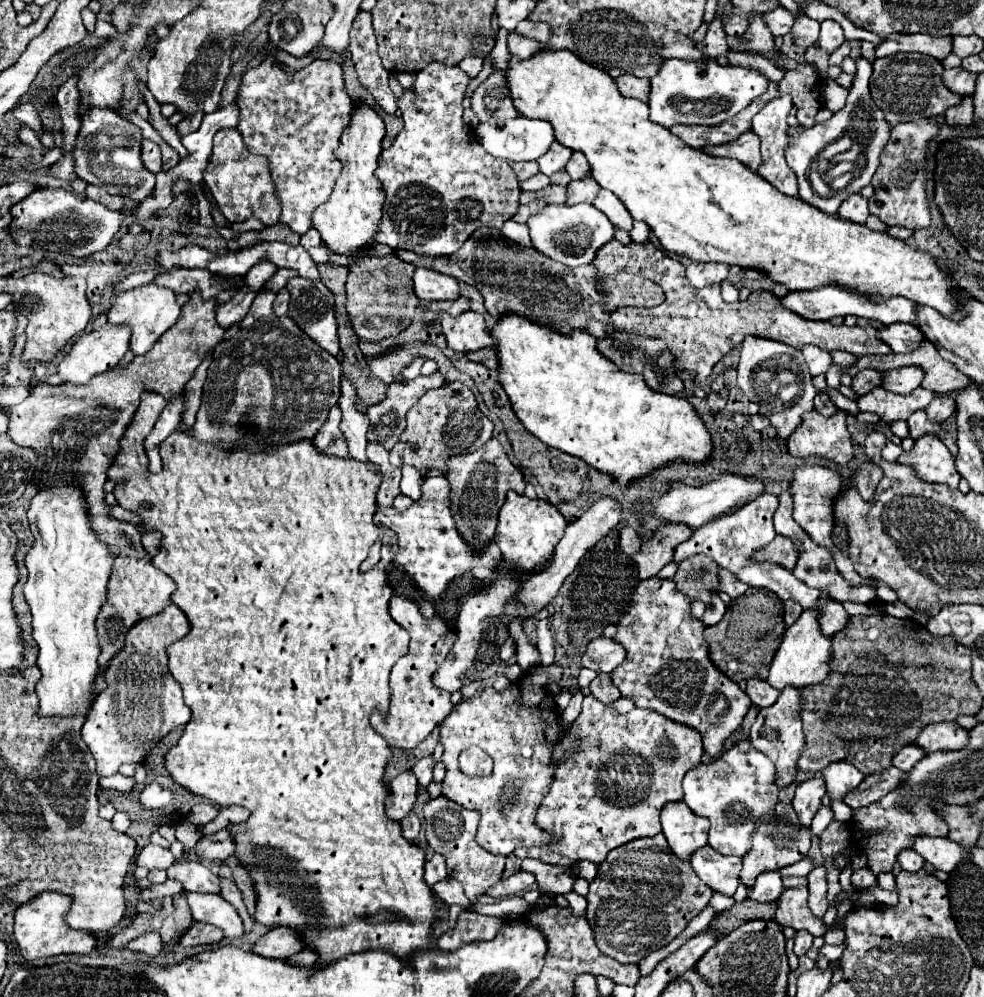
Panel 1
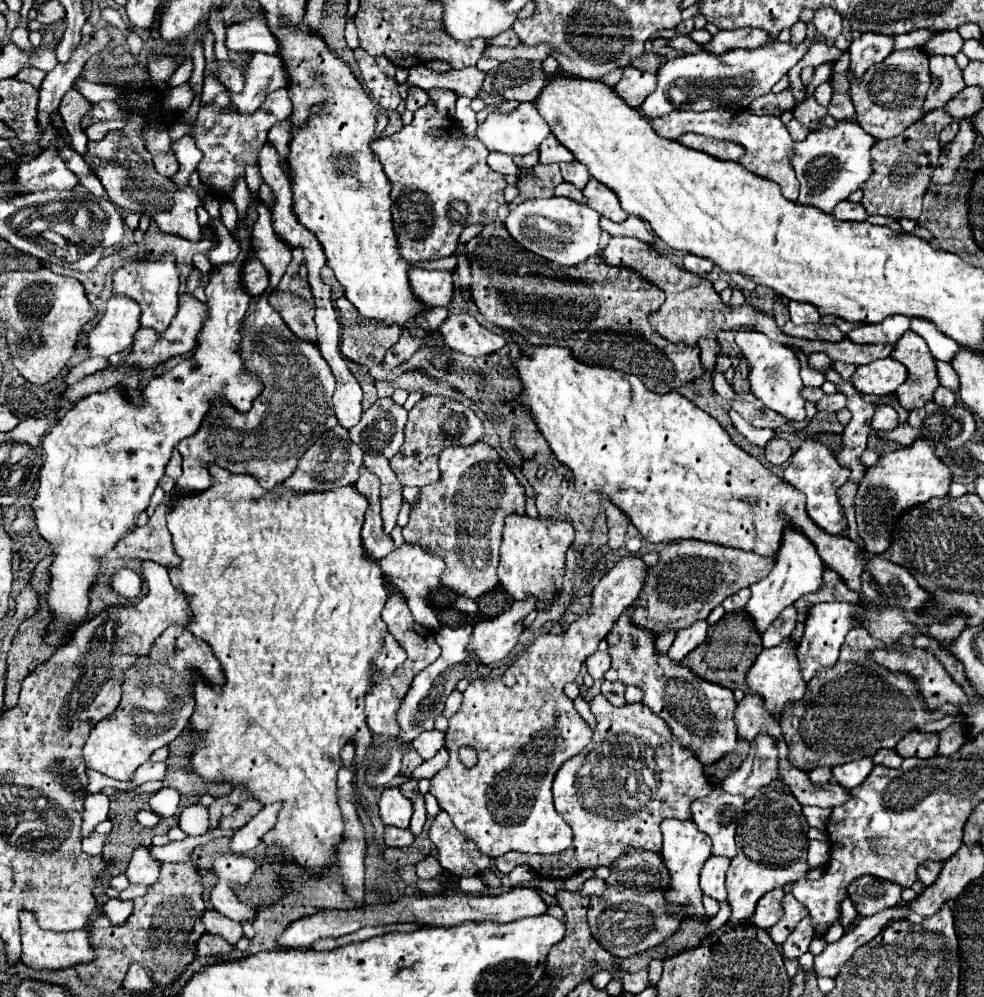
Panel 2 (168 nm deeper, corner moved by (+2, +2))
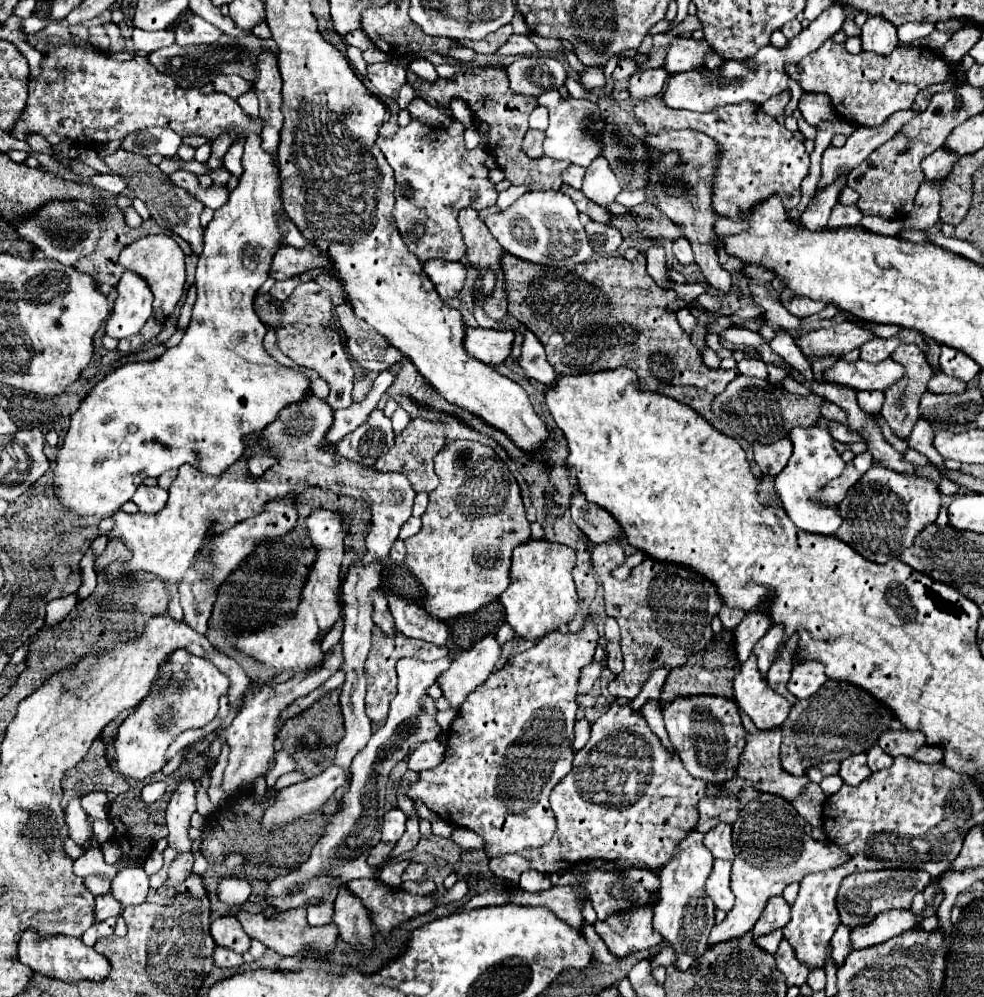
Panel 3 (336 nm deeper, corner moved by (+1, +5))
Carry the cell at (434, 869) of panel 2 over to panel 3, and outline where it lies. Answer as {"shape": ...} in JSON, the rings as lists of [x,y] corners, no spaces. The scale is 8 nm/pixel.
{"shape":[[[409,863],[409,867],[403,871],[403,881],[421,881],[423,879],[423,875],[425,875],[425,867],[427,865],[423,865],[423,863]]]}

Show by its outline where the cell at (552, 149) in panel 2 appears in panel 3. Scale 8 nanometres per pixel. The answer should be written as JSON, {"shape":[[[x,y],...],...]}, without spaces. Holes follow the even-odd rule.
{"shape":[[[547,91],[537,97],[539,105],[545,105],[549,109],[549,127],[545,131],[543,149],[545,155],[559,161],[569,161],[581,167],[589,167],[589,163],[601,153],[599,145],[599,131],[603,127],[601,113],[597,103],[587,99],[573,99],[573,101],[561,101],[559,91]],[[587,129],[593,131],[593,137],[587,135]]]}

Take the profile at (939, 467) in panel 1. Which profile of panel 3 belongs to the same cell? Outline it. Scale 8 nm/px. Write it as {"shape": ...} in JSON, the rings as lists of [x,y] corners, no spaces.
{"shape":[[[875,463],[849,489],[839,505],[843,525],[837,529],[837,537],[851,545],[859,555],[877,563],[887,563],[911,547],[913,537],[937,519],[941,509],[941,493],[931,477],[923,477],[919,473],[907,475]]]}

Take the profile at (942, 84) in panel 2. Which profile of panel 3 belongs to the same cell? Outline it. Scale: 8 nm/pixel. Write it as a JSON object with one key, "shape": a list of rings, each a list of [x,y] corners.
{"shape":[[[915,109],[897,111],[877,127],[857,127],[843,147],[827,147],[823,153],[823,173],[819,183],[831,183],[833,179],[837,179],[837,167],[841,167],[841,163],[849,163],[849,169],[857,167],[879,145],[893,139],[903,129],[903,125],[917,115],[919,111]]]}

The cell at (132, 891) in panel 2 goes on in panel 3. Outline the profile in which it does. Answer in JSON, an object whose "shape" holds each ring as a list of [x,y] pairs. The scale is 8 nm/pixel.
{"shape":[[[111,893],[97,895],[95,901],[97,901],[95,903],[95,921],[103,921],[103,919],[109,919],[109,917],[115,917],[123,909],[123,903],[117,901]]]}

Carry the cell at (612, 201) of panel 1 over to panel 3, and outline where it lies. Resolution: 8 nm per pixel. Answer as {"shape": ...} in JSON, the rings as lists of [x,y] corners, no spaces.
{"shape":[[[597,157],[587,167],[581,191],[589,199],[593,199],[597,205],[601,205],[605,211],[615,201],[615,197],[621,193],[621,185],[619,185],[619,181],[617,181],[615,173],[611,171],[605,157]]]}

